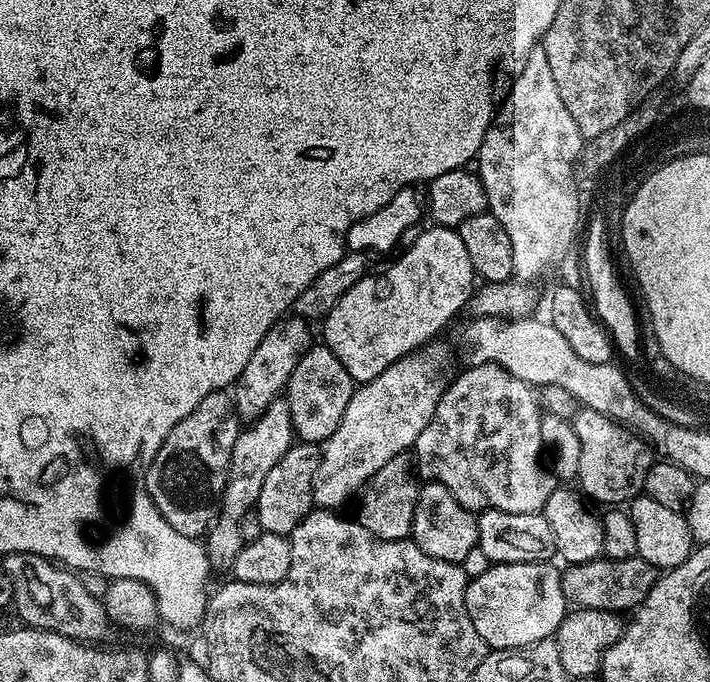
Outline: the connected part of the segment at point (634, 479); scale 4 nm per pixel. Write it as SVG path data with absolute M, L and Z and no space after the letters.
M577 407L571 419L574 434L578 434L578 446L582 446L582 455L578 457L578 488L589 501L604 504L603 506L624 506L636 496L644 492L646 474L650 474L650 466L654 462L654 452L643 436L632 431L619 420L612 420L606 414L598 414L598 410Z

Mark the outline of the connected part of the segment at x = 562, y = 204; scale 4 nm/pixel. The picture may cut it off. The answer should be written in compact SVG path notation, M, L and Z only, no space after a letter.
M537 46L530 50L530 54L519 65L520 73L516 76L516 81L512 84L512 89L508 92L508 97L504 100L504 105L495 109L492 125L486 130L486 138L482 138L480 155L478 157L478 175L482 186L486 190L488 199L488 211L498 222L502 222L502 227L506 229L506 234L510 237L510 250L514 250L514 273L521 281L536 282L543 281L544 275L549 265L555 264L559 260L561 253L568 247L568 241L572 239L573 225L576 221L576 206L573 199L572 189L572 160L579 151L585 151L586 141L584 135L578 130L578 122L574 122L574 117L570 115L570 110L566 110L566 102L562 102L562 94L558 91L558 86L554 82L554 74L550 71L550 62L546 62L546 54L543 47Z

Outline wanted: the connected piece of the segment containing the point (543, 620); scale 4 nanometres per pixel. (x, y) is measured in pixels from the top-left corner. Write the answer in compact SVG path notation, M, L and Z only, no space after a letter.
M541 562L538 564L494 564L485 567L485 572L480 572L477 576L473 575L469 579L468 589L466 590L466 610L470 614L470 622L474 622L474 630L478 630L478 634L482 634L482 638L487 642L489 649L521 648L522 646L536 644L540 640L555 637L556 631L560 628L561 622L569 611L570 601L564 594L564 577L561 569L559 567L556 569L554 565L555 563L552 562Z

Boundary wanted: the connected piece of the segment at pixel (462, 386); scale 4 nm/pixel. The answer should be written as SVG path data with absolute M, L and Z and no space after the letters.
M473 363L472 368L460 372L445 387L438 406L414 445L414 468L425 481L446 486L462 506L477 514L487 508L510 514L543 513L546 498L558 486L558 481L548 471L542 459L542 434L540 433L541 408L533 385L514 378L497 364Z

